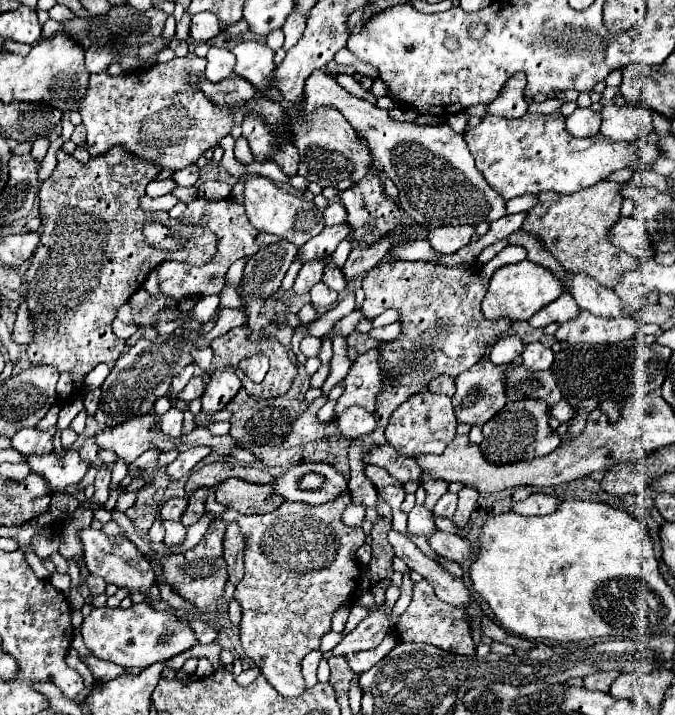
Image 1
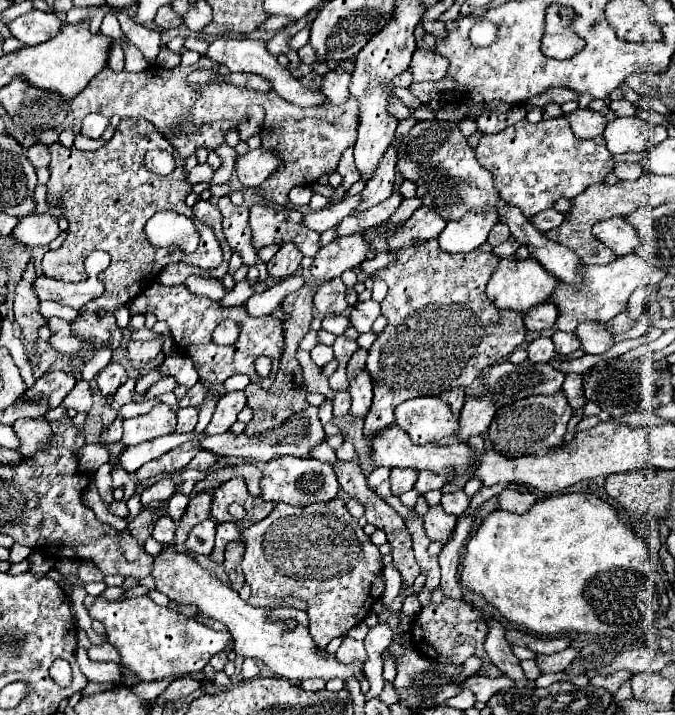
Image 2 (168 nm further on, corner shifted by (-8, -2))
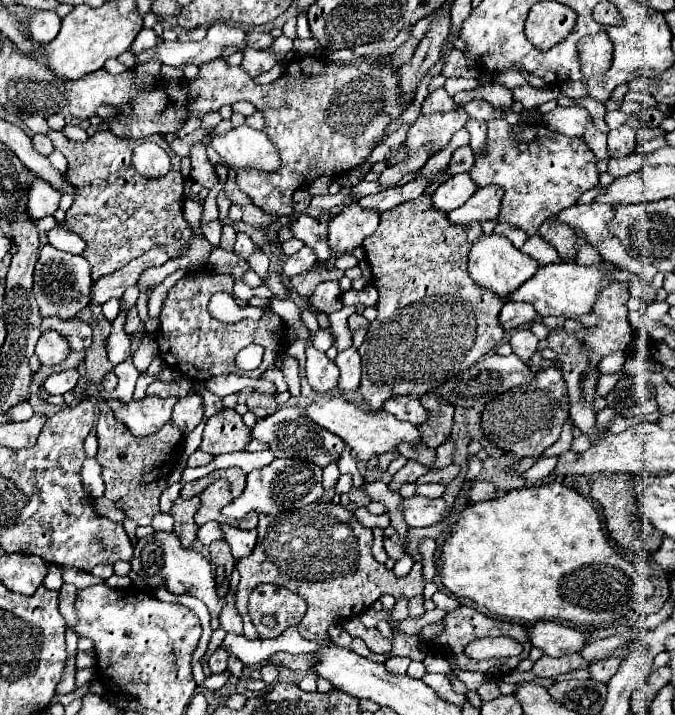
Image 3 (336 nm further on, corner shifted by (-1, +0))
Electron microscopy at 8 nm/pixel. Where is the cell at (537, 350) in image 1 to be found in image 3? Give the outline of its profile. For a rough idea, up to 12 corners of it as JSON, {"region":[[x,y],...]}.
{"region":[[521,328],[511,334],[513,352],[529,366],[537,338]]}

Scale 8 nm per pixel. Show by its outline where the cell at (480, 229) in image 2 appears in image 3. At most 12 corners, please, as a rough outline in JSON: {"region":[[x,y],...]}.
{"region":[[499,186],[477,192],[449,214],[453,224],[495,220],[503,198]]}

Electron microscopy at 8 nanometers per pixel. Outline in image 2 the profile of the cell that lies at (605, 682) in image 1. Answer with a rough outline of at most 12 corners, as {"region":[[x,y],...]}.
{"region":[[616,672],[610,676],[594,676],[594,688],[604,688],[616,694],[630,676],[630,672]]}

